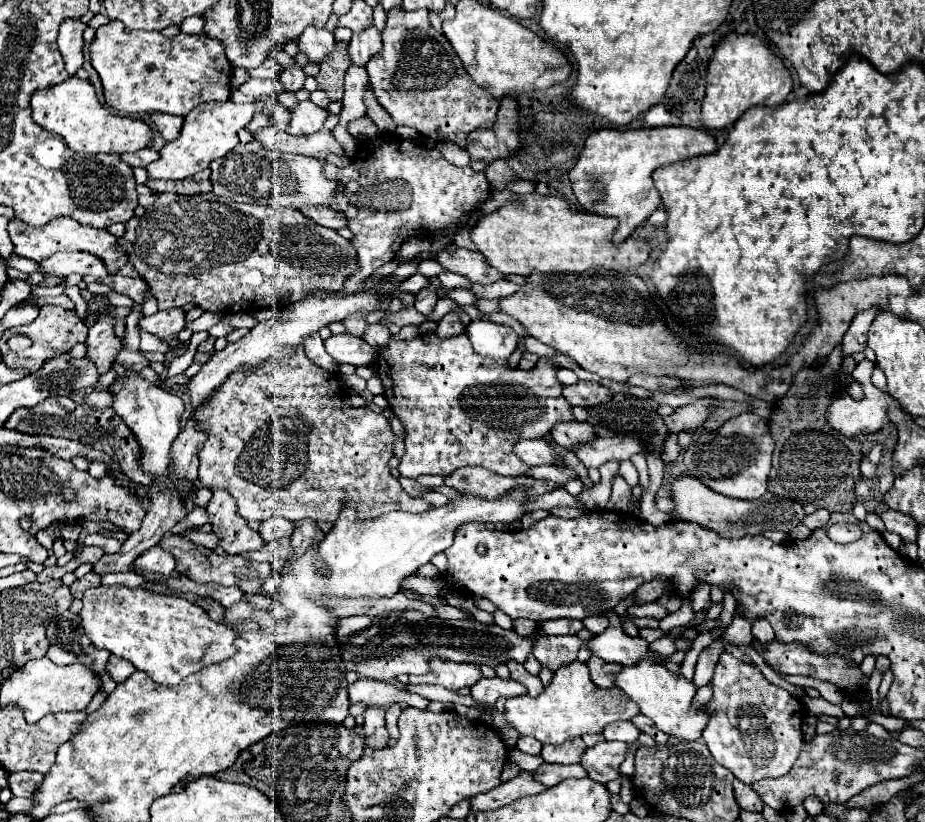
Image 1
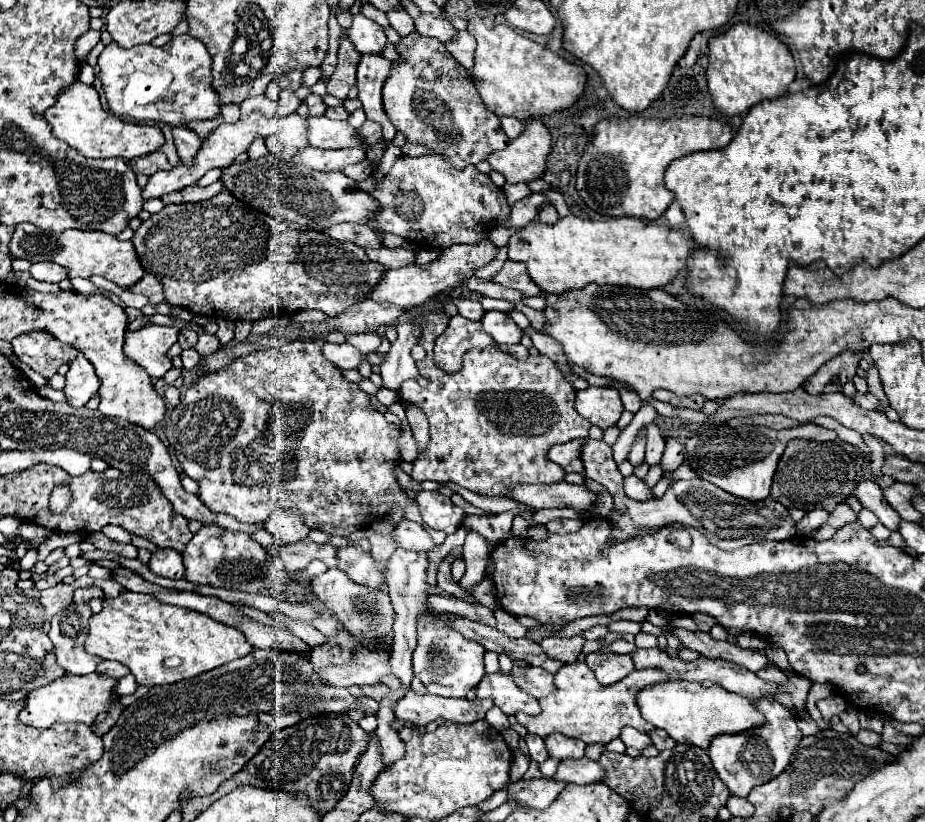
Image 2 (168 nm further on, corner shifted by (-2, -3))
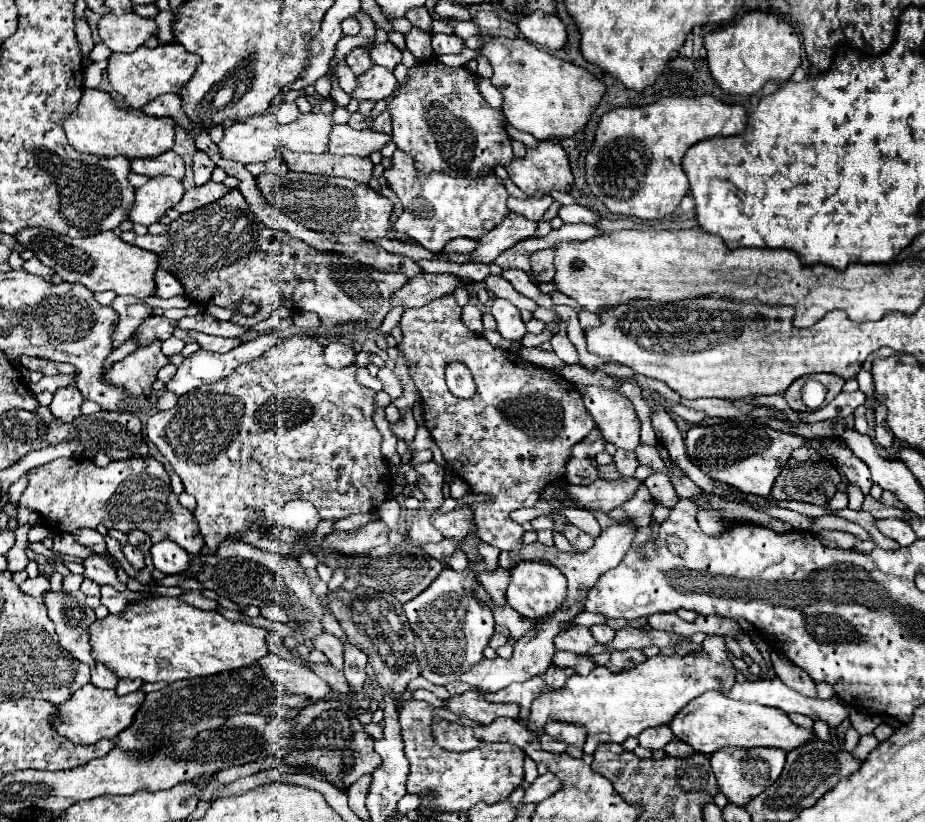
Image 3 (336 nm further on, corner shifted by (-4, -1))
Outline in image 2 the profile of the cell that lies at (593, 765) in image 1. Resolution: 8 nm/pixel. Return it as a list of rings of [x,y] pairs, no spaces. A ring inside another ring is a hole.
[[[588,757],[580,759],[564,759],[558,765],[556,775],[558,779],[564,779],[566,783],[576,783],[576,785],[588,785],[588,783],[598,783],[604,781],[606,769]]]

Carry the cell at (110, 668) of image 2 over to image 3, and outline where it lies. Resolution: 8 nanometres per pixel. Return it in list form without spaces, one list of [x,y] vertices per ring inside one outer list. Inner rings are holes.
[[[106,665],[92,667],[92,685],[100,689],[114,689],[116,683],[118,683],[118,677]]]

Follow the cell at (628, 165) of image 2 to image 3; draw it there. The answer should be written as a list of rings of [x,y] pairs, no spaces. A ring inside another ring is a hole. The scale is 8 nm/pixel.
[[[712,95],[666,97],[664,103],[612,109],[602,115],[596,141],[586,155],[586,181],[610,213],[644,221],[670,217],[688,193],[688,177],[682,169],[686,149],[714,135],[740,135],[744,127],[746,109],[722,103]]]

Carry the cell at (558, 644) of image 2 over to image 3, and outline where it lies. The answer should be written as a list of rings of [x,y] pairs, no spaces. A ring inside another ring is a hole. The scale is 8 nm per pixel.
[[[576,625],[576,627],[570,627],[568,631],[560,633],[560,637],[556,637],[554,645],[556,645],[556,649],[562,649],[562,651],[586,655],[596,645],[596,639],[592,637],[588,627]]]

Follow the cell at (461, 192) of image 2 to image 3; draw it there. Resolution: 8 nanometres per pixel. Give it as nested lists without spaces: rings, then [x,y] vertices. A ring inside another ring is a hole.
[[[396,151],[392,157],[390,189],[404,201],[404,213],[394,223],[394,229],[432,253],[440,253],[446,243],[456,237],[484,237],[484,233],[494,229],[494,225],[498,225],[508,213],[508,191],[502,179],[494,173],[478,179],[456,179],[440,173],[424,175],[404,151]]]

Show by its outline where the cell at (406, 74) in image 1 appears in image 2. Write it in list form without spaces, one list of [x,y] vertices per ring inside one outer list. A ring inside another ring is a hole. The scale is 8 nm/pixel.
[[[418,31],[410,33],[408,37],[402,37],[396,45],[396,53],[400,55],[398,61],[392,63],[392,69],[384,81],[382,99],[388,119],[394,123],[398,131],[402,131],[408,141],[418,141],[434,149],[434,153],[444,155],[454,163],[454,167],[464,169],[468,165],[476,165],[484,161],[492,151],[504,149],[508,145],[508,135],[500,127],[498,115],[492,111],[486,111],[482,107],[482,101],[478,99],[478,93],[474,91],[474,83],[470,79],[470,73],[466,67],[462,67],[438,39],[420,35]]]

